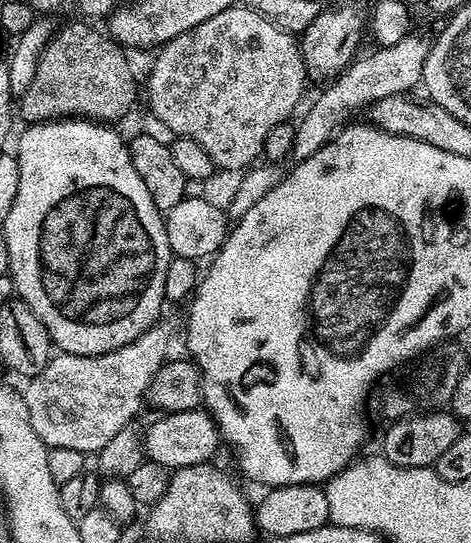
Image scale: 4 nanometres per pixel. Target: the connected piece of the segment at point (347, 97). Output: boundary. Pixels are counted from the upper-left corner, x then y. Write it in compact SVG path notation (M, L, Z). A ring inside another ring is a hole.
M412 34L388 48L376 47L376 52L372 56L360 55L352 60L351 65L338 73L328 83L332 84L312 102L311 109L303 117L298 117L292 157L296 161L301 161L317 154L319 147L329 143L336 136L337 130L342 129L354 117L351 116L354 112L359 112L362 108L364 111L373 102L389 94L401 94L418 89L423 78L425 58L430 49L431 44L428 41L423 41L418 34Z

